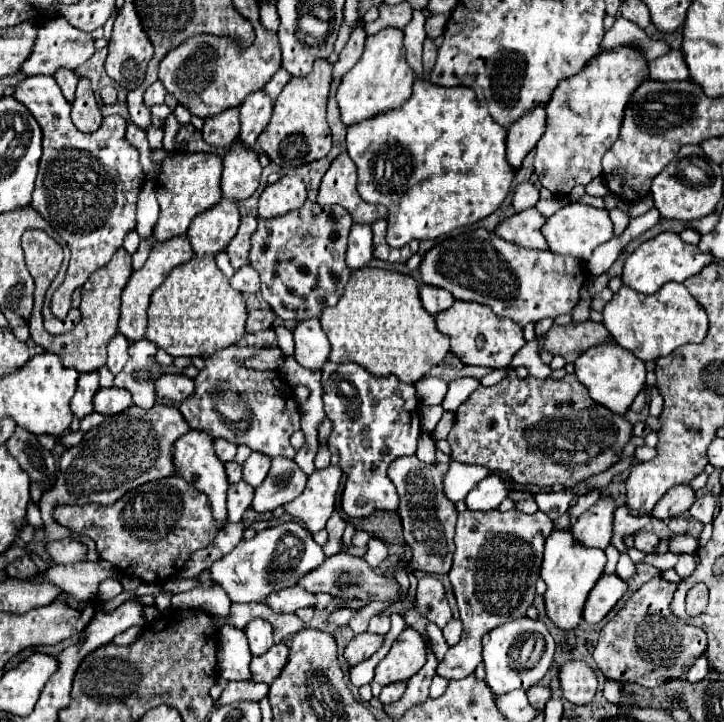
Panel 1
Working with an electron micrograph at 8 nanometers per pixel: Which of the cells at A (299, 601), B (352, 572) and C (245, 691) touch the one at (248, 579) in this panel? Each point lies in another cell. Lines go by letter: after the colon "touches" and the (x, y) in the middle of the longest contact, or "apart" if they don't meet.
A: touches (279, 590)
B: touches (310, 571)
C: apart

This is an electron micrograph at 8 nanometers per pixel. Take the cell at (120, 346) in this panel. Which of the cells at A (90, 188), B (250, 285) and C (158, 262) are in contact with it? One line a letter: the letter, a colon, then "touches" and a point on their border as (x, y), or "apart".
A: apart
B: apart
C: touches (124, 335)

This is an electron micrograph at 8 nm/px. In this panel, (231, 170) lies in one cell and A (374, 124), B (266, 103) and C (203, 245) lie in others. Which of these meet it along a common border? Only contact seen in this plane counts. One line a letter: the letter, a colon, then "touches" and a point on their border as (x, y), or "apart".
A: apart
B: touches (245, 143)
C: touches (230, 199)

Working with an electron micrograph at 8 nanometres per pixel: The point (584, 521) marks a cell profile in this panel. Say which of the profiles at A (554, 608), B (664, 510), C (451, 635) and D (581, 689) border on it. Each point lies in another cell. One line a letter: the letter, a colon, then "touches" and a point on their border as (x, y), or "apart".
A: touches (583, 543)
B: apart
C: apart
D: apart

